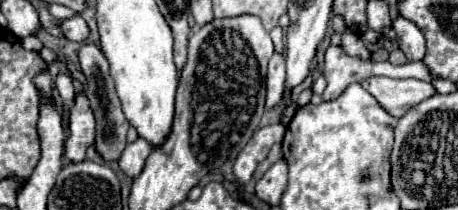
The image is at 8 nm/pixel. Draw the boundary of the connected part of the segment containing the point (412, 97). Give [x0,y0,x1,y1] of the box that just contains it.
[360,76,436,118]

